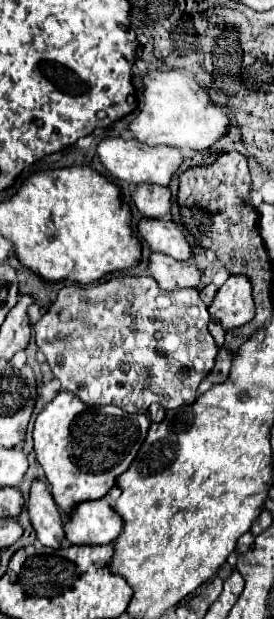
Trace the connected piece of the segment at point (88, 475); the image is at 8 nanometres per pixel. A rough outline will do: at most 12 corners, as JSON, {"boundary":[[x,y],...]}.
{"boundary":[[61,390],[35,420],[65,516],[135,460],[147,414]]}

